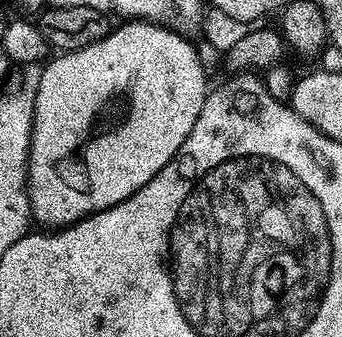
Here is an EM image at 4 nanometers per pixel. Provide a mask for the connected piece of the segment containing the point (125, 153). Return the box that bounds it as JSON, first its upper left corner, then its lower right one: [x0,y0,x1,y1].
[28,21,209,229]

